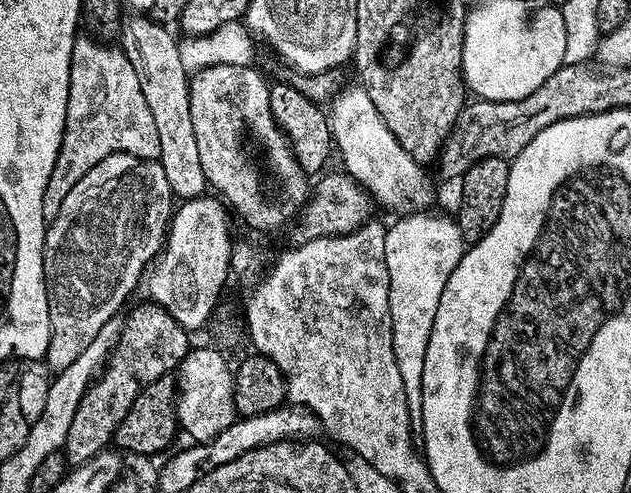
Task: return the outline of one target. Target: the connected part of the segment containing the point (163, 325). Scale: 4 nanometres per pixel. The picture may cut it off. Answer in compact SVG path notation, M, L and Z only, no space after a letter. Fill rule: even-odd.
M152 303L144 304L135 306L133 310L130 308L124 314L121 333L115 347L109 352L105 368L89 386L83 399L79 399L79 407L71 419L63 450L63 456L70 466L82 465L87 463L87 459L106 452L131 403L135 403L137 396L151 383L160 377L170 376L189 354L191 342L187 330L166 309Z

